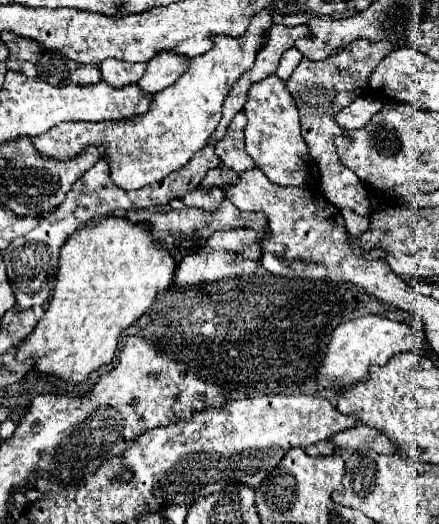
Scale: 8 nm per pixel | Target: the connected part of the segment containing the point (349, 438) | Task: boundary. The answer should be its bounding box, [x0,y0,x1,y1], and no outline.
[333,425,397,453]

